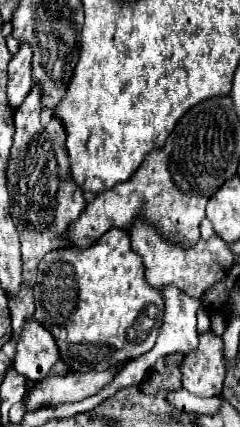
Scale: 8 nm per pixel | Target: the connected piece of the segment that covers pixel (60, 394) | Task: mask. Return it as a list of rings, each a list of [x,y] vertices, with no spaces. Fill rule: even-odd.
[[[113,367],[103,373],[69,373],[65,377],[45,377],[25,397],[25,409],[35,411],[47,405],[81,401],[103,389],[121,367]]]

